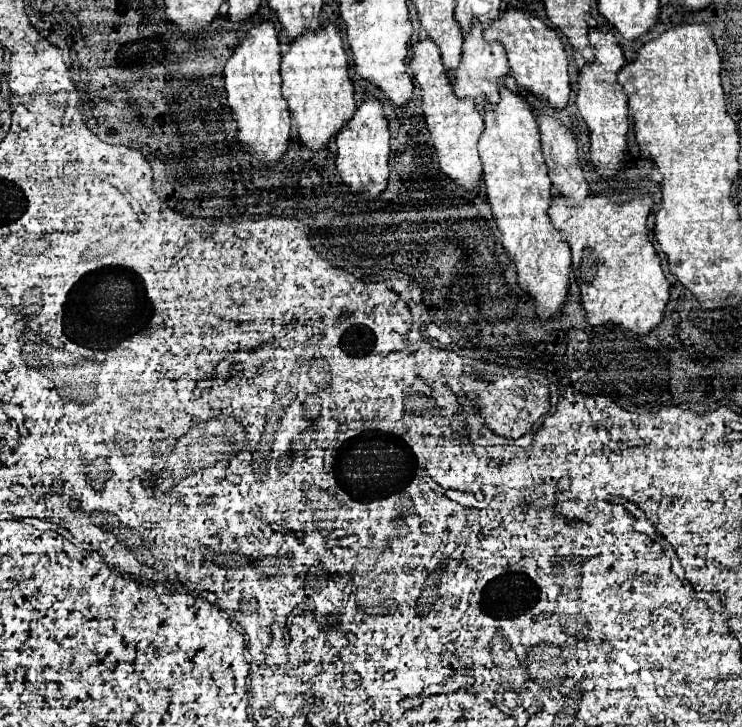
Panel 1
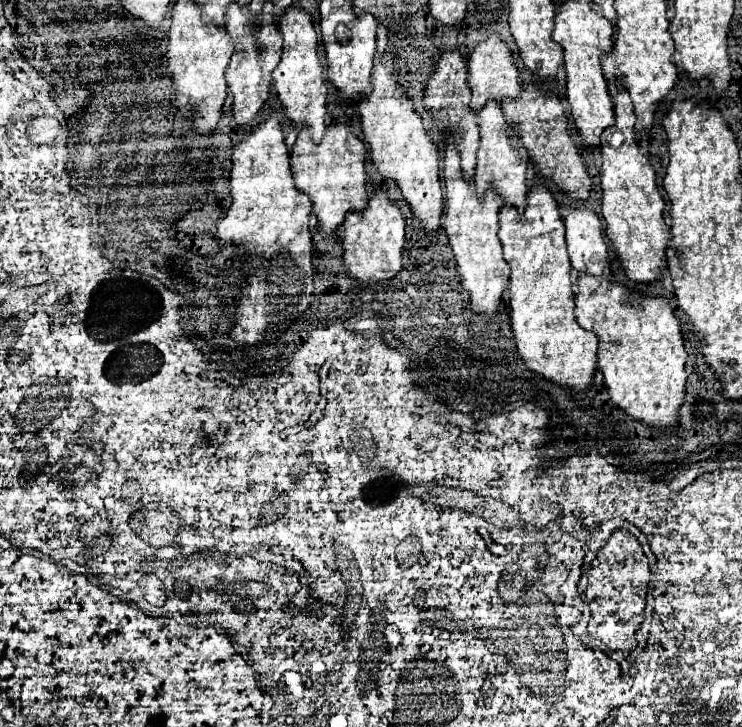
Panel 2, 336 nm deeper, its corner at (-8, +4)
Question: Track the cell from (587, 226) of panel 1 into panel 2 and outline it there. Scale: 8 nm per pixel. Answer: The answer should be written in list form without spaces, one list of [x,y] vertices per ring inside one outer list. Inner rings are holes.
[[[579,277],[579,293],[575,297],[575,317],[583,329],[589,329],[599,339],[599,369],[603,371],[605,385],[609,389],[611,403],[625,411],[629,419],[643,421],[645,425],[667,431],[679,423],[679,409],[685,401],[685,361],[687,353],[683,347],[683,335],[679,319],[663,297],[643,297],[637,291],[629,291],[609,277],[597,281],[595,277]]]

